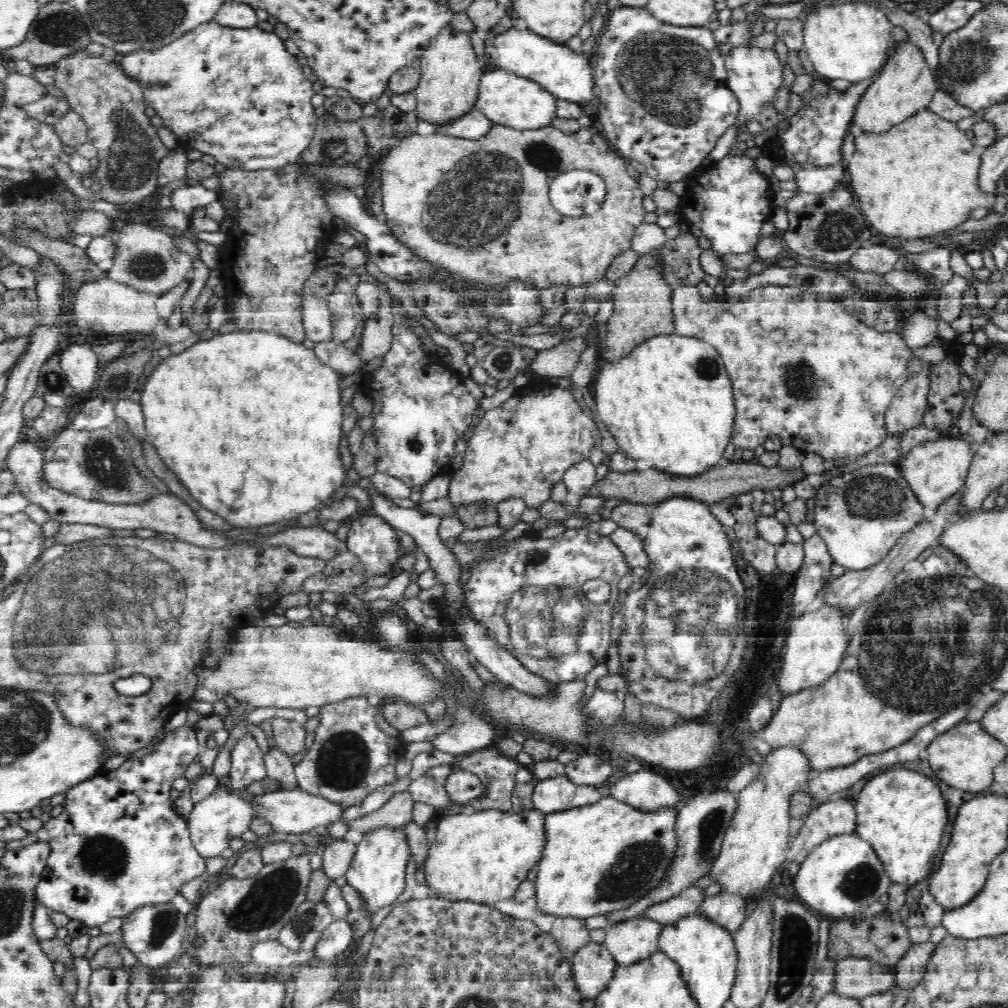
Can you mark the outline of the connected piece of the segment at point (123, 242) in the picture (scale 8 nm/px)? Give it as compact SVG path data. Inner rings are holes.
M136 220L116 222L113 233L116 238L116 256L105 277L120 284L130 286L140 293L161 296L182 281L188 279L193 271L194 261L188 253L182 252L175 240L159 229L147 226Z

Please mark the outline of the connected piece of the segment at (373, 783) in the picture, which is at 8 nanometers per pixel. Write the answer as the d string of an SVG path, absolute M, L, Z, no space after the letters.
M362 694L358 697L348 697L347 700L342 700L338 703L328 704L327 706L320 707L320 726L316 728L315 740L313 741L310 750L308 750L308 754L304 756L305 758L303 760L296 760L295 775L300 789L309 792L310 794L322 797L323 799L329 800L331 803L336 803L338 806L350 807L354 806L354 804L360 804L362 800L364 800L364 798L370 794L370 792L374 792L378 790L378 788L382 788L382 786L390 786L390 784L397 781L398 776L396 776L396 763L406 751L404 748L402 748L402 746L400 746L403 741L396 740L396 738L390 738L388 734L384 734L384 732L378 728L378 724L376 724L377 708L370 706L368 701L369 698L366 697L366 694Z

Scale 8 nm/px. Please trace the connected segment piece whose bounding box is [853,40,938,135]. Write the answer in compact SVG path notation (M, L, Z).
M906 40L900 43L892 58L888 55L886 63L878 71L876 80L861 96L854 113L853 128L856 132L884 134L898 123L916 115L918 111L926 110L937 90L934 74L924 53L912 41Z

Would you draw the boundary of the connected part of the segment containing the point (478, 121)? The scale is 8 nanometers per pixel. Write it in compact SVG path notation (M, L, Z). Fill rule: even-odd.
M475 108L464 117L450 122L448 126L436 127L436 133L463 139L479 139L493 128L493 121Z

